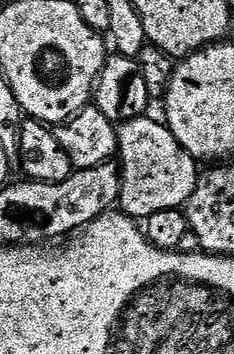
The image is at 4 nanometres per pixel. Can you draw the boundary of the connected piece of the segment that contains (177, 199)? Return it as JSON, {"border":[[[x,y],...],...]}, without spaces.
{"border":[[[151,116],[134,118],[118,127],[117,165],[121,176],[118,209],[128,218],[136,220],[146,220],[149,216],[153,216],[153,212],[186,207],[187,202],[193,196],[201,173],[200,167],[195,167],[198,166],[197,159],[177,141],[169,127],[162,121],[154,122]]]}

